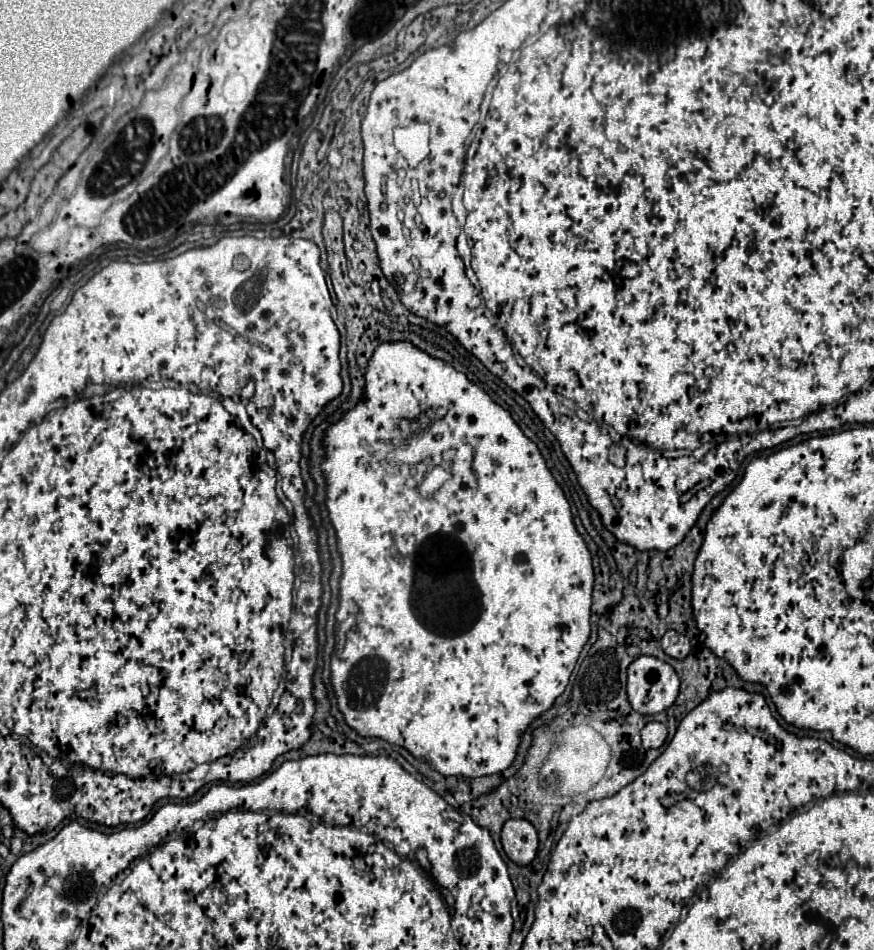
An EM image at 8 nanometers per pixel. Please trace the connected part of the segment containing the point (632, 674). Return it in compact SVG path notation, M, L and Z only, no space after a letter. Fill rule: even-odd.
M638 656L628 666L628 700L644 716L664 712L678 698L678 682L670 664L654 656Z

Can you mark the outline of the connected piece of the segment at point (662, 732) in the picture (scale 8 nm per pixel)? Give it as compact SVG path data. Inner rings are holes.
M648 722L642 730L642 746L656 750L664 742L666 742L666 728L660 722Z

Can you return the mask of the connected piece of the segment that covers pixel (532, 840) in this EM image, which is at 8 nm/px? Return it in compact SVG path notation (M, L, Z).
M508 820L502 828L502 848L514 864L528 866L538 852L536 828L528 820Z

